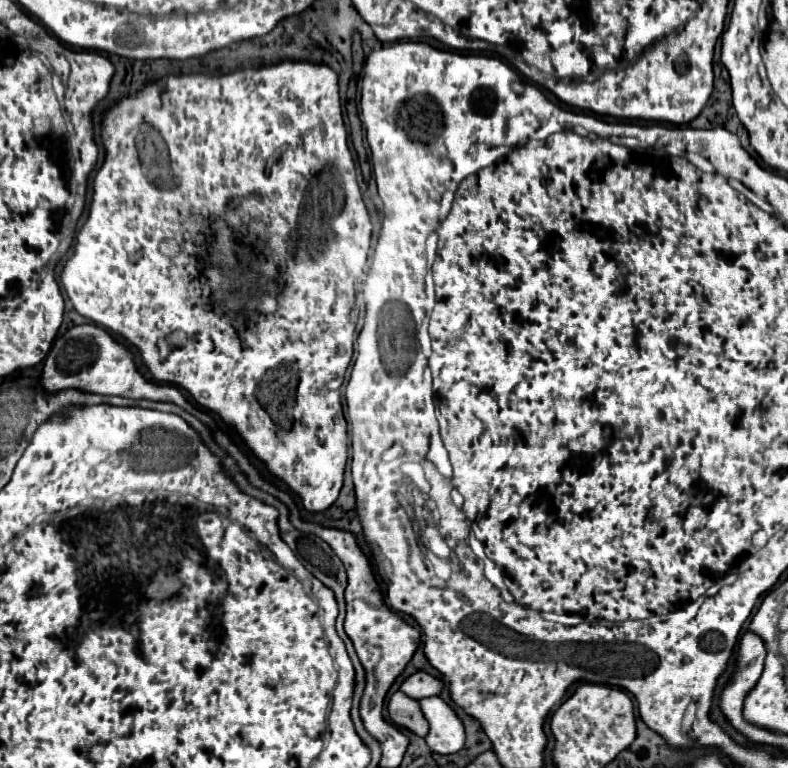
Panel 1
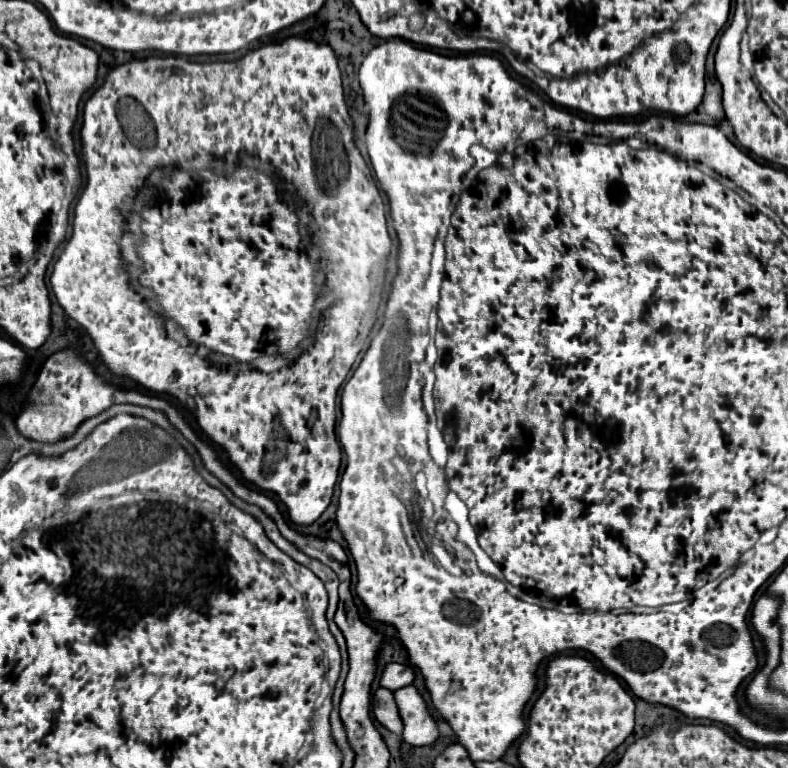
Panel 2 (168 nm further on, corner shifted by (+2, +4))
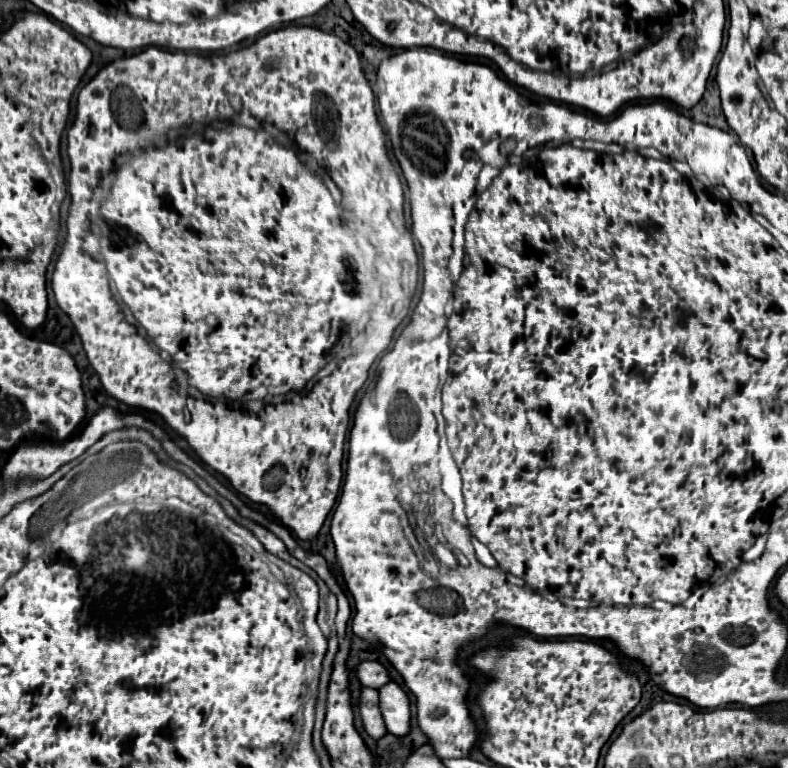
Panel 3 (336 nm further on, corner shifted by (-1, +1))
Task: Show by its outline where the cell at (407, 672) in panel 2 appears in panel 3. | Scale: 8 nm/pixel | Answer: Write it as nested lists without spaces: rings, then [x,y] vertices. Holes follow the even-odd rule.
[[[362,661],[362,663],[358,663],[356,677],[358,677],[360,685],[372,687],[372,689],[378,689],[378,687],[382,687],[382,683],[390,681],[388,671],[378,661]]]

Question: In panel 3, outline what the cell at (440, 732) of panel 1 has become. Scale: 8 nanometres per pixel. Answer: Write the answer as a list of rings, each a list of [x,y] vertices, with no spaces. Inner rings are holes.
[[[390,681],[386,685],[382,685],[378,689],[380,693],[380,711],[382,711],[382,719],[386,725],[386,731],[396,735],[396,737],[404,737],[410,733],[410,701],[406,691]]]

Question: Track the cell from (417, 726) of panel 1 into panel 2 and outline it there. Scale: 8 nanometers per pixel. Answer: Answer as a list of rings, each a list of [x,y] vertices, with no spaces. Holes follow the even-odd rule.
[[[379,688],[375,694],[373,694],[373,712],[375,712],[375,718],[391,732],[395,734],[401,734],[403,732],[403,720],[399,716],[399,710],[397,710],[397,702],[395,702],[395,696],[391,690],[387,688]]]

